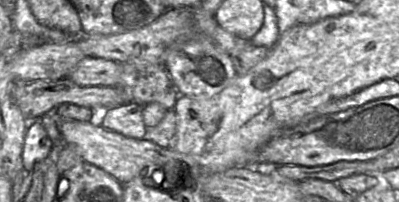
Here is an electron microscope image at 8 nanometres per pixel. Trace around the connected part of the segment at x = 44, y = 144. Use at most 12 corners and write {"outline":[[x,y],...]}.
{"outline":[[41,120],[30,121],[22,152],[32,171],[52,145]]}

